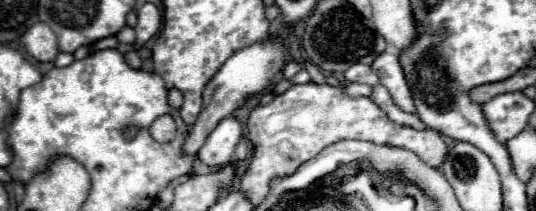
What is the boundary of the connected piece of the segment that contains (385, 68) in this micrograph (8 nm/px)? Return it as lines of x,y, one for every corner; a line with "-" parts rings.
384,51
376,57
376,61
372,63
374,71
378,73
380,77
380,83
388,89
388,93
392,95
394,103
406,111
406,113
416,113
414,109
414,101
412,101
412,95
410,95
410,89
408,89
408,83
402,75
402,67
398,63
398,55
390,53
390,51

